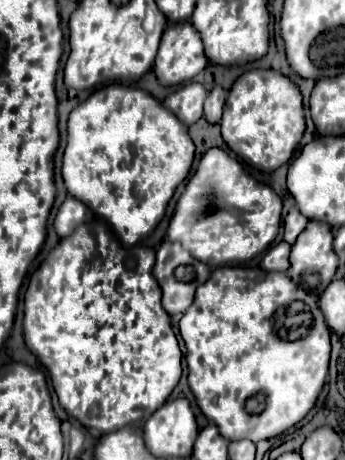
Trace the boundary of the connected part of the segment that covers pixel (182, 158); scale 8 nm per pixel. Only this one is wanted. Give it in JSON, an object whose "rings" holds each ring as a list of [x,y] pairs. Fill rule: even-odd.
{"rings":[[[107,86],[91,94],[79,104],[69,116],[69,140],[63,156],[63,180],[67,192],[87,204],[97,216],[105,218],[121,244],[135,246],[147,238],[161,218],[165,216],[167,204],[173,198],[177,186],[189,176],[195,144],[187,134],[187,126],[161,106],[149,92],[129,86]]]}

